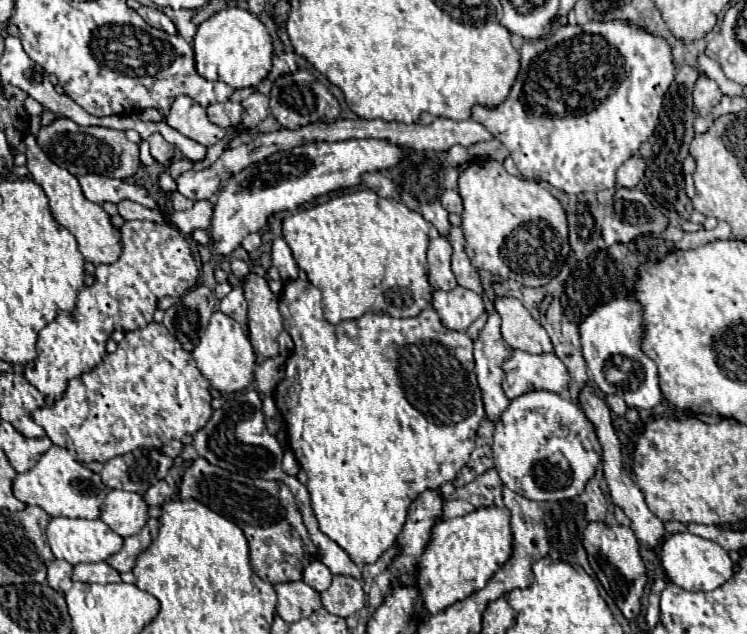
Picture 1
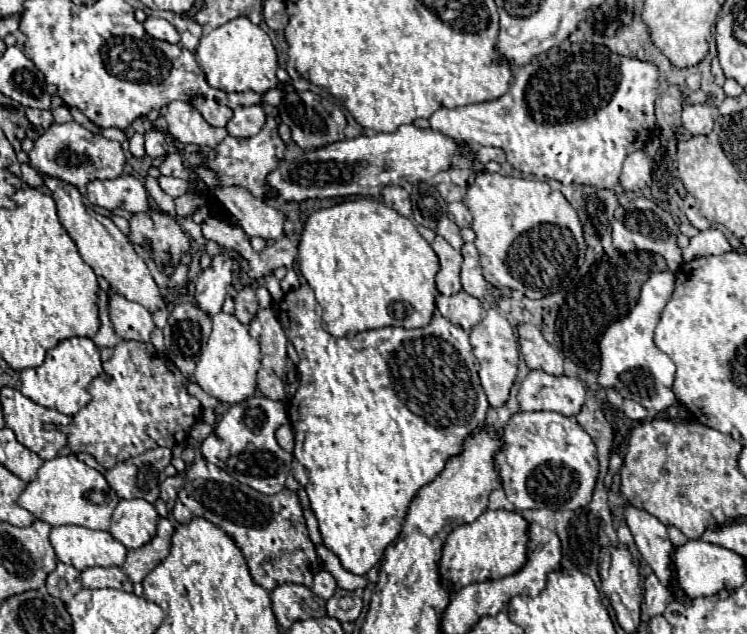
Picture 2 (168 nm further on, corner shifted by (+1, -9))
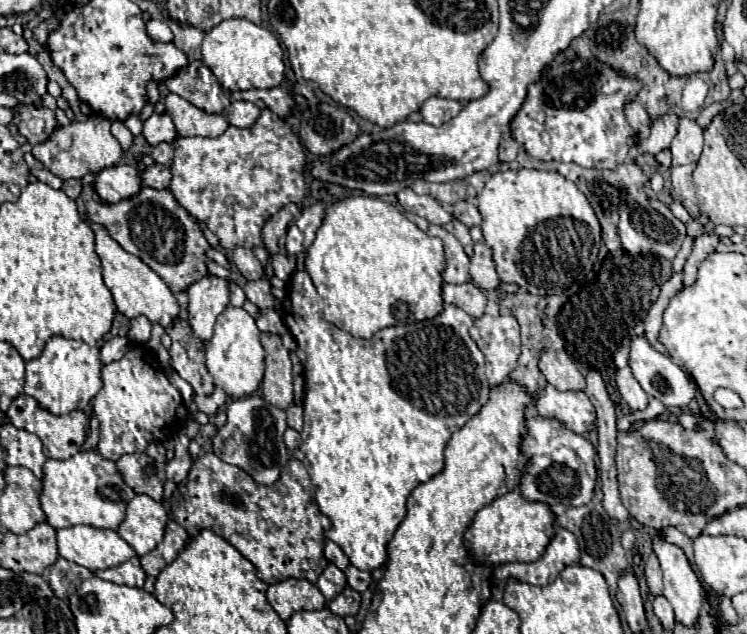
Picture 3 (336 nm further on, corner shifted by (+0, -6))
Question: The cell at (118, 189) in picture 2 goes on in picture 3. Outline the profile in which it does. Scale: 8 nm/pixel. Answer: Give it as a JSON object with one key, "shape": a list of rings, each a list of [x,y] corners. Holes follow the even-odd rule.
{"shape":[[[116,164],[116,166],[104,168],[96,174],[94,188],[104,202],[112,204],[112,202],[120,202],[120,200],[126,200],[126,198],[132,198],[134,194],[138,194],[142,188],[142,182],[140,182],[140,174],[134,166]]]}

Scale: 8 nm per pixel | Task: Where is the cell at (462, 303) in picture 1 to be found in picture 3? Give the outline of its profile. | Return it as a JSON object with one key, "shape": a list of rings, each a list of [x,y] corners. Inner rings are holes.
{"shape":[[[472,282],[464,284],[444,284],[442,286],[444,302],[454,304],[468,312],[472,318],[480,318],[486,308],[486,294]]]}

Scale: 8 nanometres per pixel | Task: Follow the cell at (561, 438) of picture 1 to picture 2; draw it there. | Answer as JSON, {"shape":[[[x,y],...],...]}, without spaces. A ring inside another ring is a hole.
{"shape":[[[531,411],[531,413],[515,413],[501,435],[501,449],[495,453],[495,467],[501,477],[503,491],[507,499],[515,505],[517,511],[527,509],[577,509],[585,507],[591,501],[595,479],[599,473],[599,461],[595,453],[595,445],[587,431],[575,421],[575,417],[565,417],[555,411]]]}

